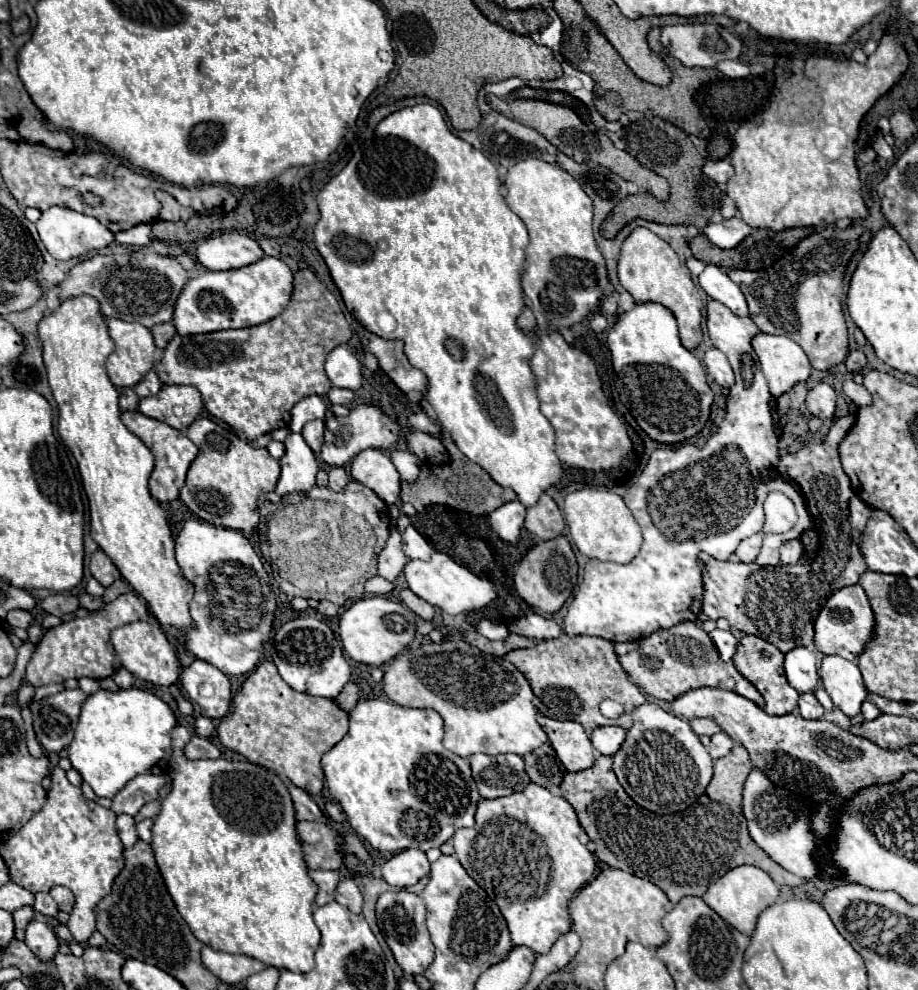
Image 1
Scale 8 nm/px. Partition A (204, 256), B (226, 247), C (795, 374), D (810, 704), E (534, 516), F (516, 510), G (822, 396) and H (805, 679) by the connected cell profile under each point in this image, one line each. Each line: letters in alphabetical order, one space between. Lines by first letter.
A B
C
D
E
F
G
H

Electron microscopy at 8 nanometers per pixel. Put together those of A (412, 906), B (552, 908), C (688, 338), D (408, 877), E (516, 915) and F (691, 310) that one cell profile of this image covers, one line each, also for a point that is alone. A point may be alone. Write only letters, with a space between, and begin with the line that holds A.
A
B E
C F
D

